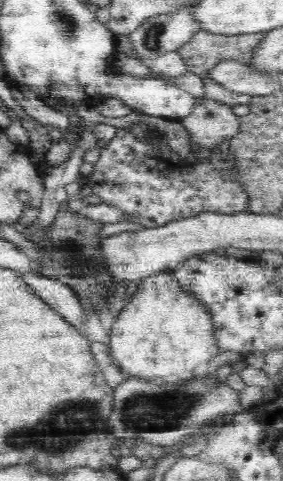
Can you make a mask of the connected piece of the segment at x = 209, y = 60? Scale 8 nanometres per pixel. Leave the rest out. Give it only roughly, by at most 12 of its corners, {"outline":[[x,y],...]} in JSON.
{"outline":[[198,31],[178,54],[205,78],[218,62],[249,64],[267,32]]}

